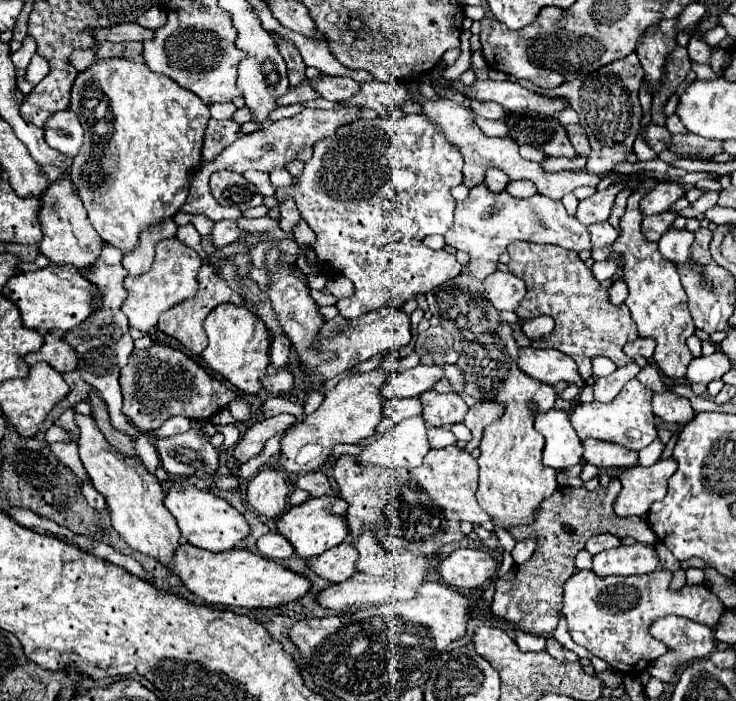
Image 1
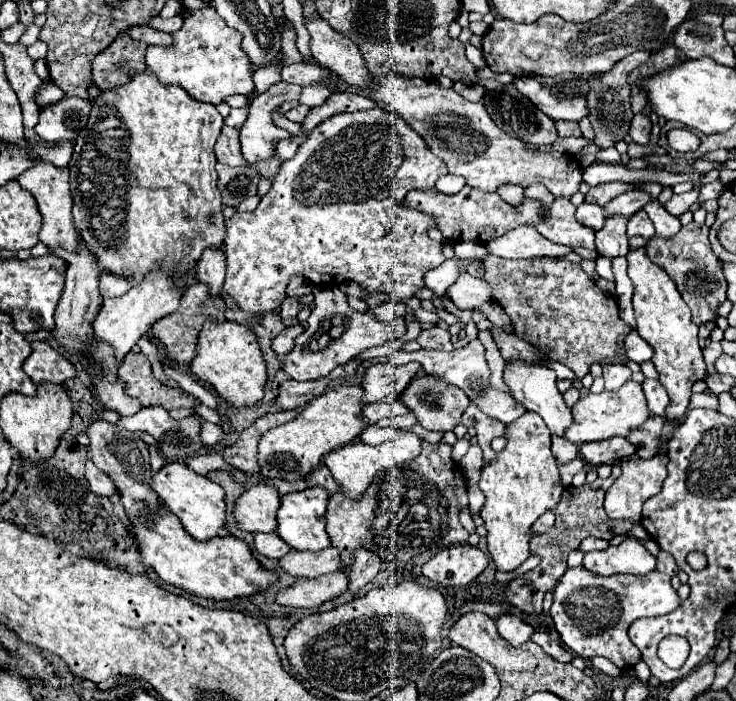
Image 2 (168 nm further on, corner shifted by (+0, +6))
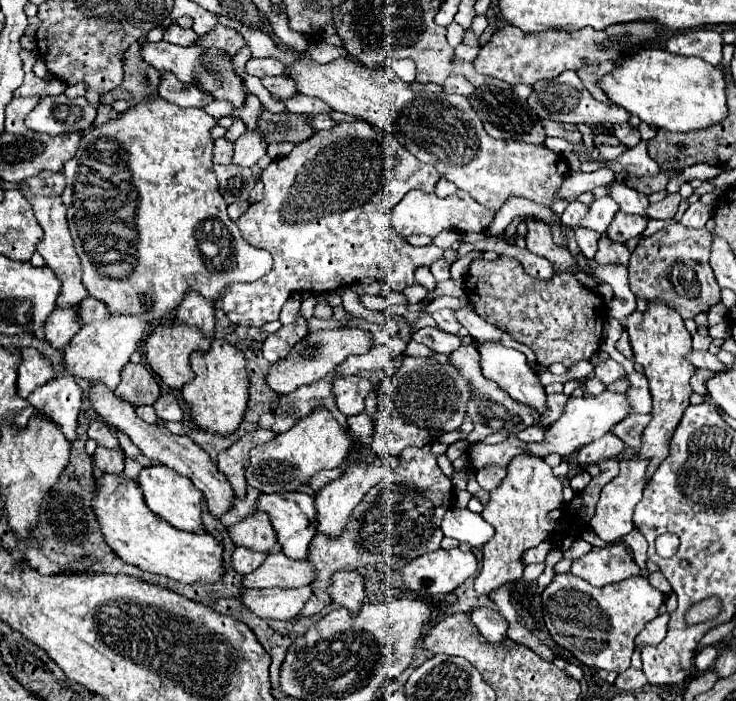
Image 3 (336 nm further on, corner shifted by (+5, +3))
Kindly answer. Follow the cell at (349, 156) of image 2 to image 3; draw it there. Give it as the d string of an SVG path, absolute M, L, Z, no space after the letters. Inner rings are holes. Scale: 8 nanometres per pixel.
M365 120L337 122L331 130L315 132L305 142L299 142L289 156L273 160L263 170L263 200L251 204L237 220L243 240L247 240L249 246L263 248L273 256L273 268L267 276L255 282L233 282L227 286L221 298L223 312L233 324L261 328L271 320L279 320L279 310L293 292L333 292L361 278L383 280L393 292L403 292L415 282L415 270L421 266L431 266L443 256L443 250L437 246L413 248L403 236L391 230L389 214L407 190L417 188L423 192L433 192L439 178L441 176L435 168L411 156L411 152L399 144L395 136L383 134Z

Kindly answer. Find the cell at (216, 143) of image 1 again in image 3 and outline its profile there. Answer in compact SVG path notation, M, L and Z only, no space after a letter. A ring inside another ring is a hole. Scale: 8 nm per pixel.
M217 138L213 162L215 164L231 164L231 154L233 154L233 142L227 140L227 138Z

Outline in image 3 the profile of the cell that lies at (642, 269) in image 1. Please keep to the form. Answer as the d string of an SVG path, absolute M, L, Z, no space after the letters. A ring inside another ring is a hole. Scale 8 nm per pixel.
M649 302L645 312L635 310L627 320L625 328L631 338L631 346L635 352L635 362L639 362L645 368L645 376L651 386L651 396L653 396L653 420L643 432L643 448L635 458L645 458L649 460L647 466L647 480L651 480L653 472L657 466L667 458L669 452L669 440L673 436L673 430L683 418L683 412L689 406L689 396L693 394L691 390L691 376L697 372L691 362L687 362L687 354L693 350L691 348L691 334L687 332L683 318L671 310L665 302Z

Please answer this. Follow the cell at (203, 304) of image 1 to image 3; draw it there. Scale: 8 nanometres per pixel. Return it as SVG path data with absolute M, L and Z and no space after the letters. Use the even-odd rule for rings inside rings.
M167 320L159 326L155 326L155 330L149 334L149 338L145 340L145 358L151 366L151 370L169 386L175 390L181 390L183 384L193 380L193 372L189 366L189 356L193 350L201 350L207 352L207 348L211 346L211 342L207 342L207 338L203 338L203 334L199 334L199 330L195 330L195 326L175 326L175 322Z

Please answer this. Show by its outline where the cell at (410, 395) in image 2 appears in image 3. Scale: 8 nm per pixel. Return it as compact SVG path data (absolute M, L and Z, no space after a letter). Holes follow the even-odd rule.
M405 356L403 366L393 376L387 376L379 386L379 392L377 392L379 414L373 420L375 422L375 432L373 432L371 450L377 456L399 456L401 450L411 446L411 444L423 446L423 444L433 442L437 436L441 436L445 432L457 430L465 420L465 408L467 408L469 396L471 394L469 394L467 380L463 380L457 374L457 370L453 366L449 366L449 362L443 360L443 356L435 356L435 358Z

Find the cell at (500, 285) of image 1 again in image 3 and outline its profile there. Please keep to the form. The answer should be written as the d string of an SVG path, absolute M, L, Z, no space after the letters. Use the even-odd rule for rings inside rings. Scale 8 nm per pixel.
M449 308L433 312L433 318L435 318L437 326L443 328L443 330L447 330L449 334L457 334L459 328L461 328L459 322L457 322L457 318L455 318L455 314L453 314L453 310L449 310Z

